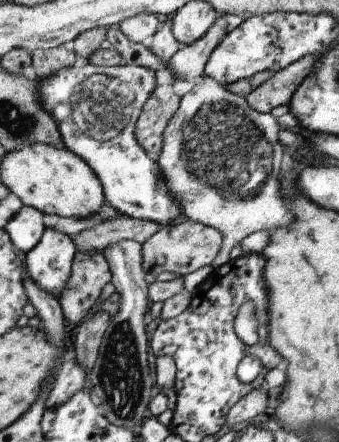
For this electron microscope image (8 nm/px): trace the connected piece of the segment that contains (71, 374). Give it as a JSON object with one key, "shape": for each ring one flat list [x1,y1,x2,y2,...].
{"shape":[[76,359,64,360,45,399,46,410,65,404,71,400,86,384,86,374]]}

